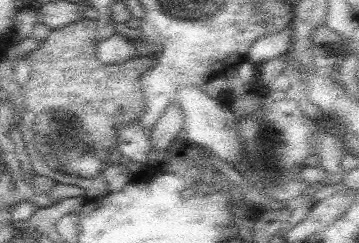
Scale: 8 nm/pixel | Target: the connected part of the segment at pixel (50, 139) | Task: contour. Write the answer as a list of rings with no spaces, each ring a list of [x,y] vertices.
[[[82,17],[51,31],[46,41],[26,56],[31,66],[31,78],[23,87],[24,113],[19,125],[25,150],[36,174],[53,178],[58,184],[78,185],[86,189],[90,189],[90,181],[109,165],[110,153],[117,152],[118,132],[144,113],[146,100],[141,77],[157,62],[157,56],[141,54],[124,63],[106,65],[98,61],[96,36],[97,23],[89,17]]]

